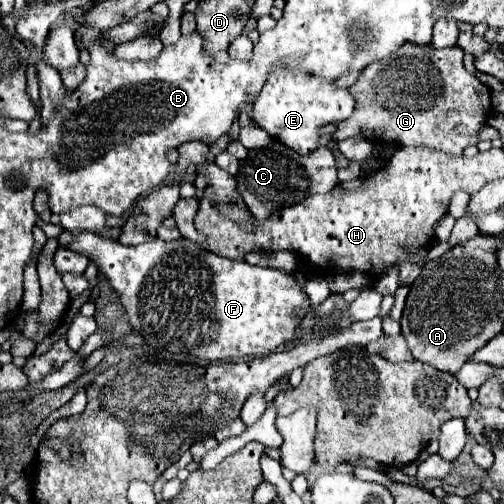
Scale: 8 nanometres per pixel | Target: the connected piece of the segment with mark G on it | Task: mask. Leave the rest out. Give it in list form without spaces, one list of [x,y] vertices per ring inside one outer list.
[[[405,44],[395,54],[369,64],[351,86],[351,94],[355,98],[355,112],[335,122],[337,130],[331,136],[335,142],[341,142],[351,136],[363,136],[367,140],[377,142],[397,142],[399,146],[427,146],[437,148],[441,152],[461,156],[463,150],[471,144],[479,142],[479,132],[487,124],[491,112],[491,90],[483,86],[473,74],[469,74],[463,66],[461,48],[431,48],[429,44]]]

